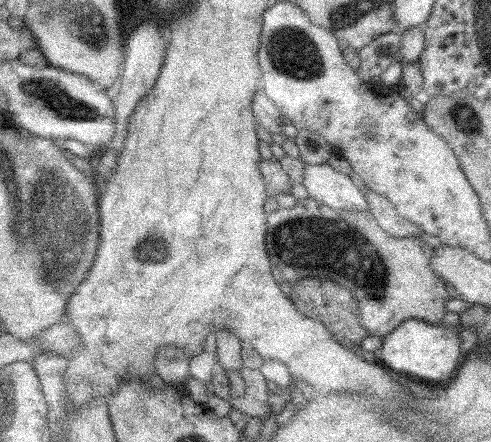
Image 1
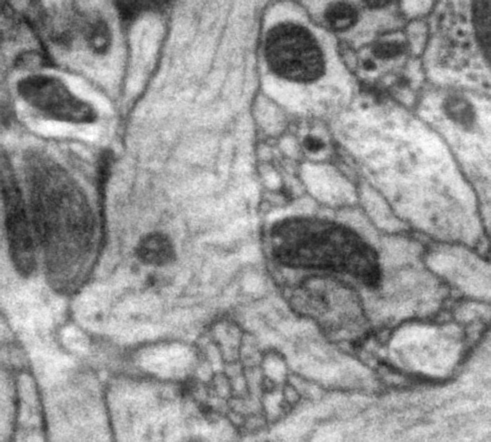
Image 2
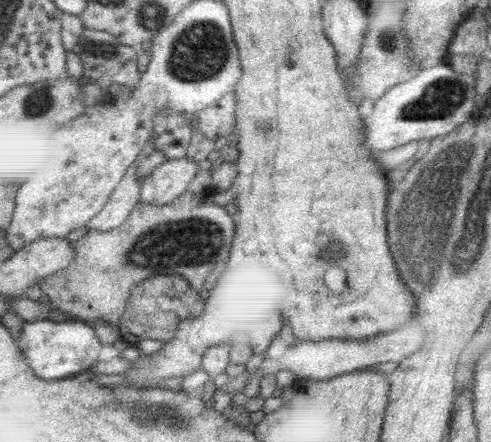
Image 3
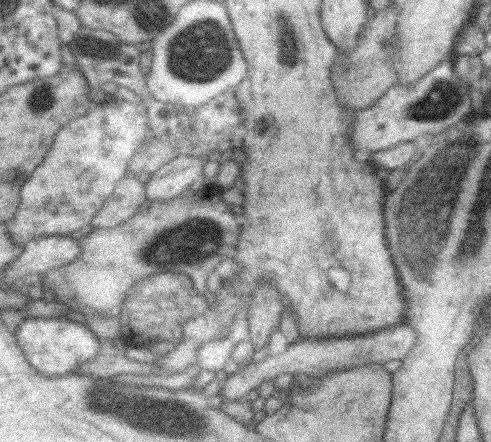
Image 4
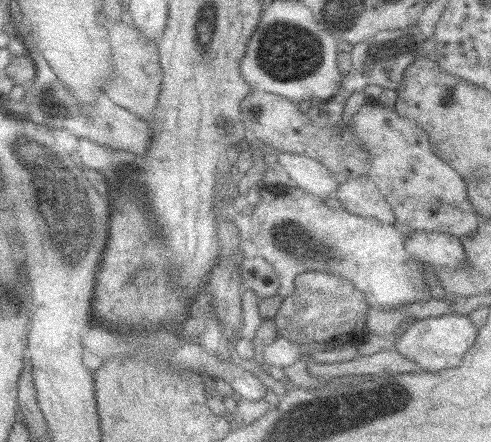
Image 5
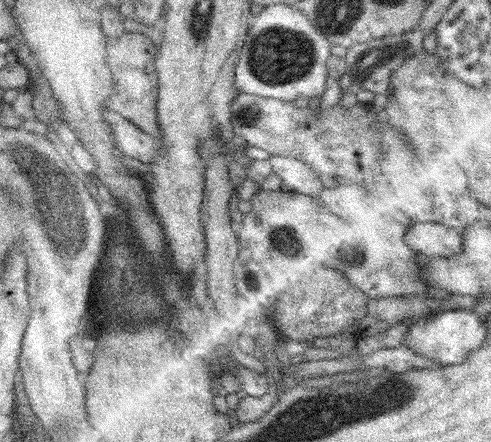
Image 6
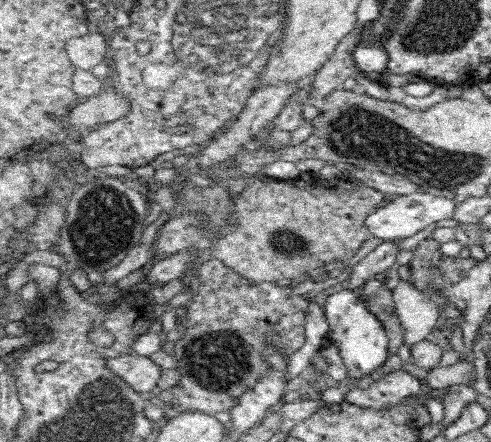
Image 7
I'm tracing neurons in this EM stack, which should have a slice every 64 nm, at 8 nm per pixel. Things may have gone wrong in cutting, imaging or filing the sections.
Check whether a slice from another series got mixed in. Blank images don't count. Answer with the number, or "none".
7

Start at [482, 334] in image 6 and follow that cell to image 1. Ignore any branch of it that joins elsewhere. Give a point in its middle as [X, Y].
[426, 351]

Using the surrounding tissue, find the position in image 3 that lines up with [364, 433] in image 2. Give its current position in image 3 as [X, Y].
[126, 433]

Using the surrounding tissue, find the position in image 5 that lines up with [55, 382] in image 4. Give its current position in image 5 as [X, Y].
[435, 382]

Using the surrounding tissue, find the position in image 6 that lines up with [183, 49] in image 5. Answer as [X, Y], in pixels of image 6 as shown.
[178, 53]

